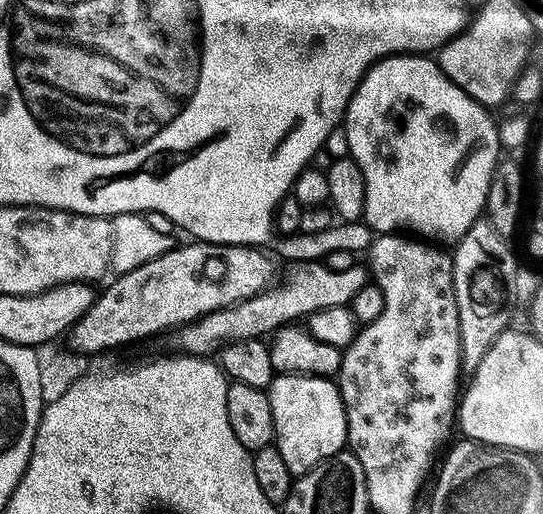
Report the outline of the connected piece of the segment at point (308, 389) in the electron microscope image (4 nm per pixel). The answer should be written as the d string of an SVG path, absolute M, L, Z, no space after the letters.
M288 372L276 375L265 391L269 406L273 406L273 444L281 458L285 458L285 466L289 466L292 477L303 476L322 460L347 448L347 409L334 379Z

